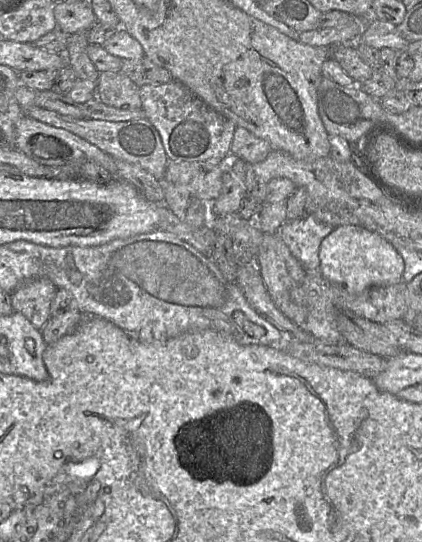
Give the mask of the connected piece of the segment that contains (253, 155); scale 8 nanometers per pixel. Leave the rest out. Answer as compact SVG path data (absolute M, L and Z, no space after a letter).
M236 127L230 147L231 159L242 159L257 164L267 158L272 148L263 139L257 138L243 127Z

